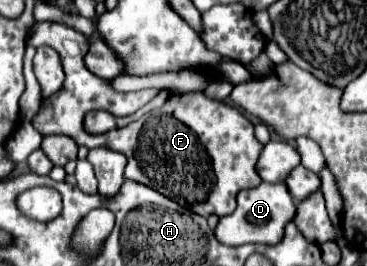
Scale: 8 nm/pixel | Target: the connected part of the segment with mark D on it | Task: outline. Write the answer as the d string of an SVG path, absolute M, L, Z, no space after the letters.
M262 182L256 188L238 192L238 206L232 214L222 216L216 226L216 238L228 246L242 246L242 244L278 244L284 234L284 226L294 218L296 204L288 192L284 182L266 184Z

